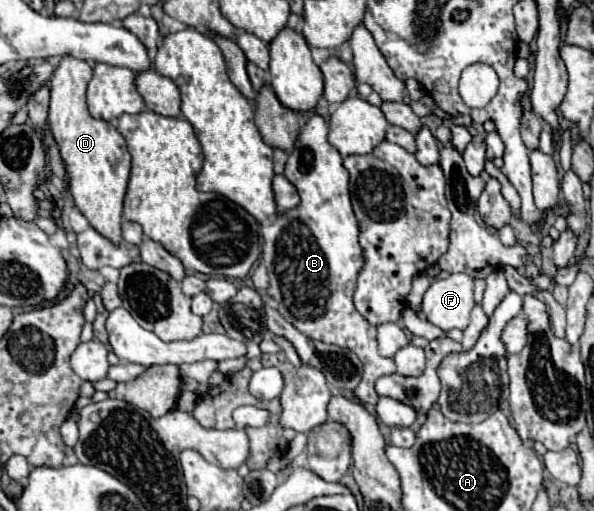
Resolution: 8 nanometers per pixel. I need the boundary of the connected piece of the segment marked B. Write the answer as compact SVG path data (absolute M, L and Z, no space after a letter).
M313 114L305 126L299 130L299 136L295 140L293 150L289 152L289 160L285 166L285 176L291 180L291 184L297 188L301 202L299 206L279 214L273 224L263 226L263 264L269 272L269 288L267 294L279 302L279 314L289 320L299 332L313 340L321 340L327 344L335 344L341 348L347 348L355 352L361 362L365 364L363 372L363 382L361 386L355 388L355 394L359 396L361 402L377 404L379 396L375 392L375 380L385 374L395 372L395 362L391 358L385 358L377 350L377 330L371 326L353 306L353 290L355 290L355 280L359 270L363 268L363 252L357 242L359 236L359 224L351 208L351 198L349 198L349 176L347 168L343 168L343 158L341 154L329 144L327 140L327 120L319 114Z

